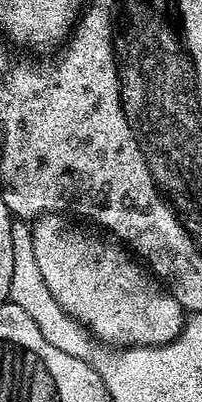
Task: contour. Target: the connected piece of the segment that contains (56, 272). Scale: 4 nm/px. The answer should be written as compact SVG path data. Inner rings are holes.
M43 214L31 226L33 251L39 272L43 272L43 280L47 280L47 288L51 296L55 296L57 303L86 327L94 339L113 348L162 346L164 342L173 342L178 338L181 327L185 325L186 311L182 310L168 290L159 285L158 279L116 241L100 233L88 234L76 226L76 221L73 223L68 220L73 221L60 214Z

